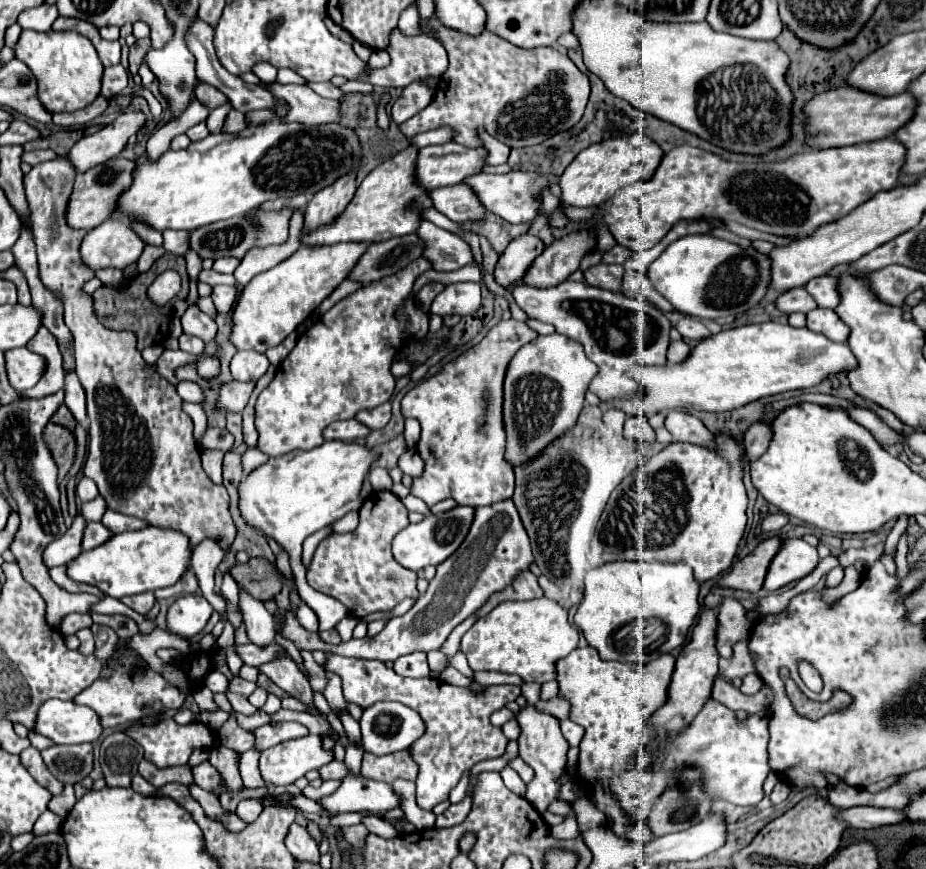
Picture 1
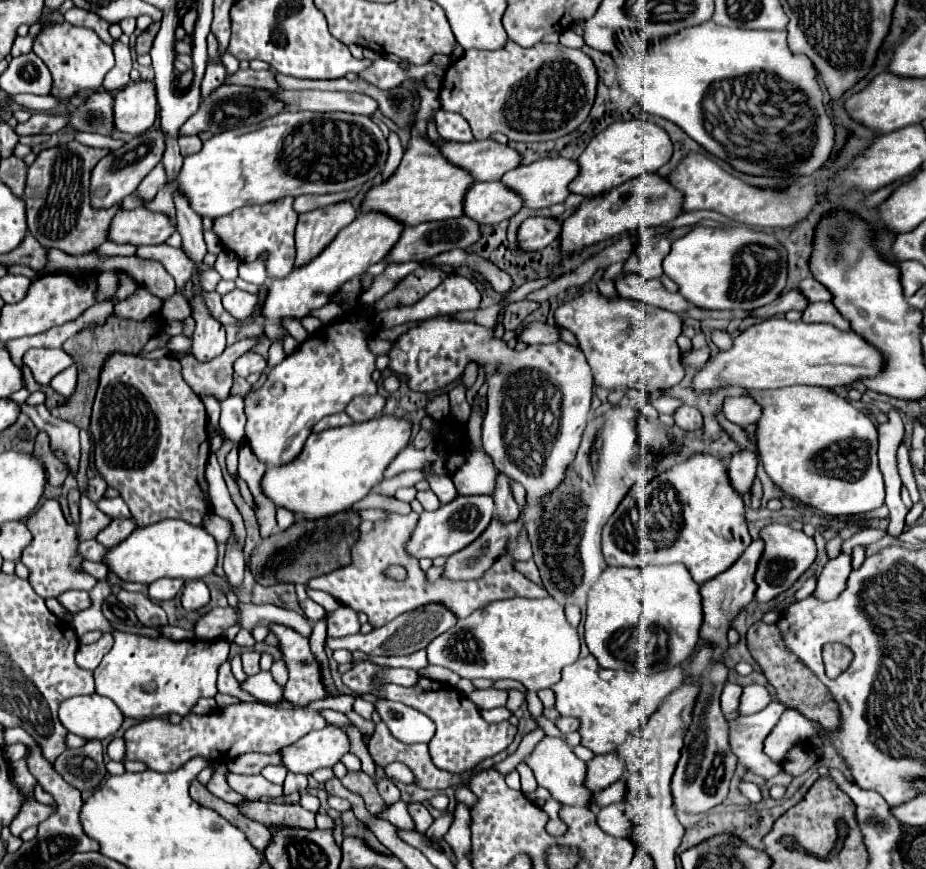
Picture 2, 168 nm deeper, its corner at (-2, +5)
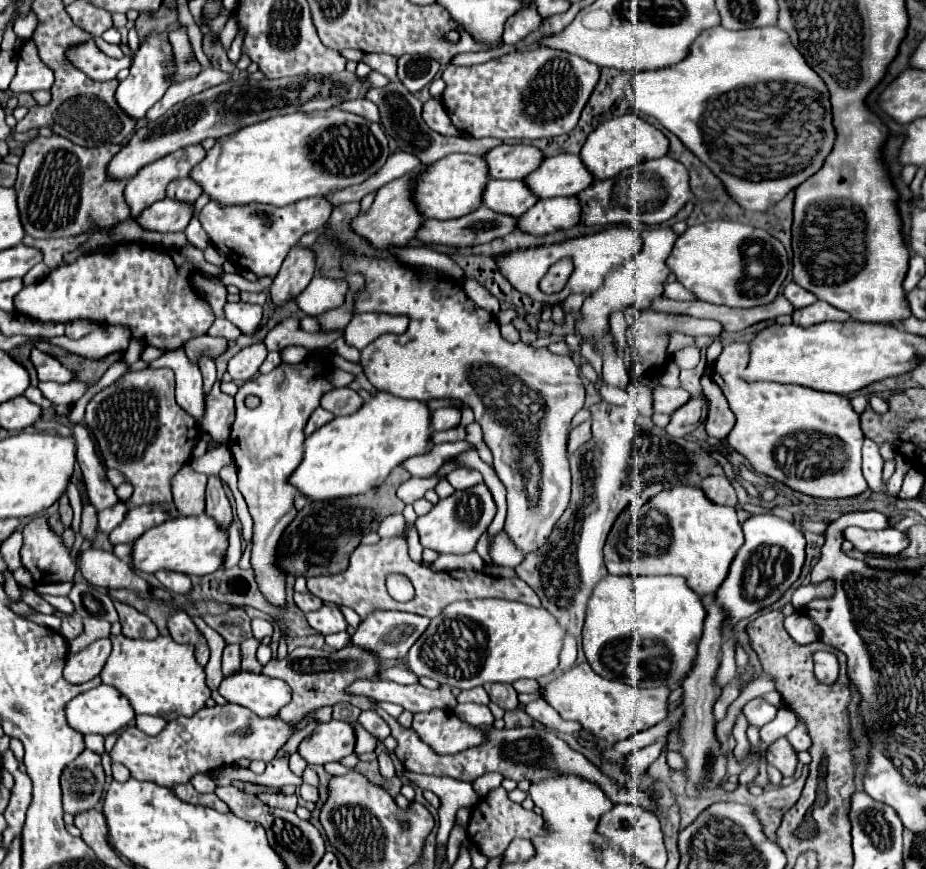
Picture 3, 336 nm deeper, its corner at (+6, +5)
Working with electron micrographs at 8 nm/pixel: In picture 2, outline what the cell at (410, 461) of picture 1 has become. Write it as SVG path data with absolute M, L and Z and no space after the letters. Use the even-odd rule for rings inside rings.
M426 466L423 468L423 472L428 474L427 481L430 482L430 488L432 488L432 492L440 498L440 502L442 504L448 504L448 502L452 502L456 496L458 496L458 492L456 492L456 488L454 488L454 482L452 482L452 478L450 476L433 476L430 475L430 466Z

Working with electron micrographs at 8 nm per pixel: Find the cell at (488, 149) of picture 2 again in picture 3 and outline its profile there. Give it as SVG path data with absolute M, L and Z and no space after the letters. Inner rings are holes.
M500 144L488 150L482 158L488 164L490 178L522 180L524 176L528 176L528 172L538 168L542 154L538 148L526 144Z

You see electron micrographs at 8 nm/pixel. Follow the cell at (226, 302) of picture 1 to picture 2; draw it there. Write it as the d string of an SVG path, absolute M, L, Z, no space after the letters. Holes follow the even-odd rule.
M232 290L230 294L222 296L222 304L224 308L238 320L246 320L254 314L256 306L258 306L258 296L254 294L248 294L244 290Z

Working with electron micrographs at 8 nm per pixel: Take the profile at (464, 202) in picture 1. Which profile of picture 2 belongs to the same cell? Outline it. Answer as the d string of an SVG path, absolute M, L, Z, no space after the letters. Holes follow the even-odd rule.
M476 182L464 200L466 216L480 220L480 224L498 224L522 208L522 198L502 182Z

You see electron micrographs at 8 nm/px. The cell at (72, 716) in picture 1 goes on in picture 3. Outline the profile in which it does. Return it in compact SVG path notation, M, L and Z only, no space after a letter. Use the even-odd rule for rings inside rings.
M106 684L72 698L64 712L70 728L76 728L82 734L100 736L108 736L124 728L134 718L134 712L128 708L128 700Z

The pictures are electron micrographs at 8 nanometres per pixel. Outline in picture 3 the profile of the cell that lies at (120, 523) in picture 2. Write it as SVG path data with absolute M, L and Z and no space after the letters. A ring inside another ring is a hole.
M148 506L132 508L126 514L126 518L108 534L108 540L112 546L132 544L132 540L142 536L142 532L146 532L148 528L162 524L166 520L168 520L168 514L162 508L148 508Z

